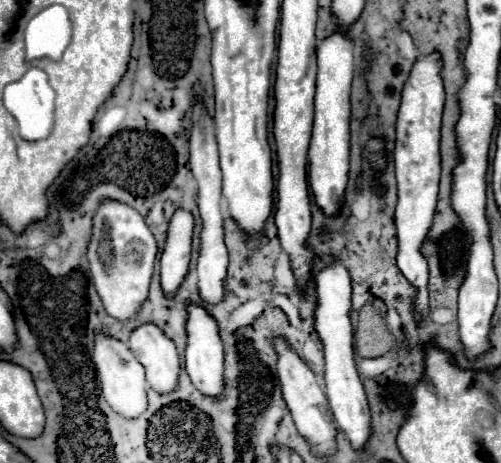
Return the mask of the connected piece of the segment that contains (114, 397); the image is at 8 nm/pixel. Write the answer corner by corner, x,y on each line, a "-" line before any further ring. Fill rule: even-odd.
105,330
95,332
95,346
93,346
93,362
97,368
97,376
101,380
103,396
109,406
125,418
135,418
143,414
147,408
147,382
145,382
145,368
137,362
133,354
125,354
125,342
109,336

